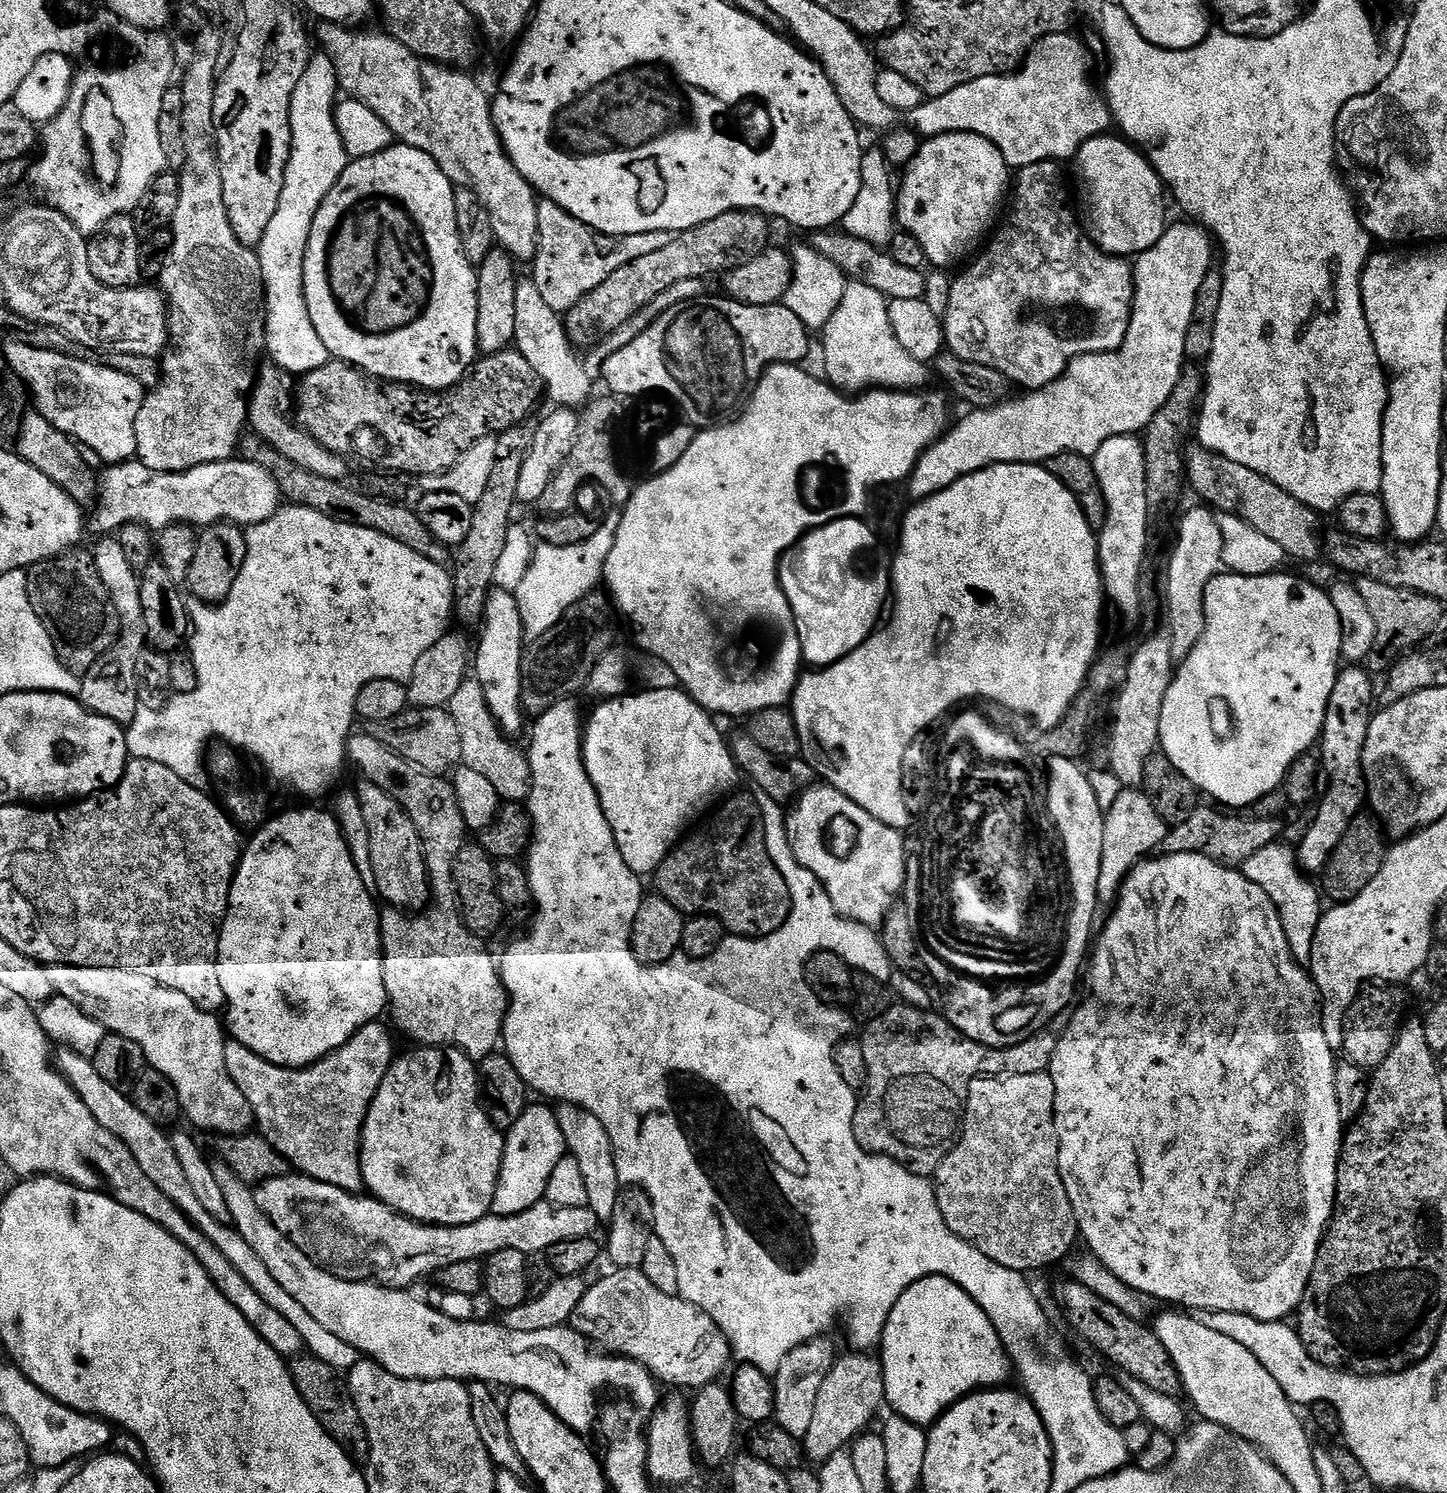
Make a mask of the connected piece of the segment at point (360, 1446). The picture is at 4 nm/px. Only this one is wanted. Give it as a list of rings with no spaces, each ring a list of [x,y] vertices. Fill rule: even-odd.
[[[311,1354],[295,1357],[291,1361],[290,1371],[298,1394],[302,1394],[306,1406],[310,1406],[314,1418],[318,1418],[322,1427],[342,1445],[349,1456],[367,1457],[366,1426],[362,1422],[362,1414],[358,1414],[358,1406],[354,1406],[354,1398],[348,1393],[347,1383],[342,1379],[341,1373]]]

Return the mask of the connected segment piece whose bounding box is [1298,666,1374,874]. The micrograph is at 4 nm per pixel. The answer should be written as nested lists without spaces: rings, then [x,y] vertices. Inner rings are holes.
[[[1360,666],[1345,667],[1337,675],[1336,685],[1330,694],[1324,731],[1318,741],[1318,757],[1328,775],[1328,785],[1319,797],[1320,809],[1314,812],[1312,829],[1298,847],[1300,867],[1308,874],[1320,874],[1327,869],[1334,850],[1338,850],[1342,838],[1346,838],[1346,830],[1350,830],[1356,817],[1366,808],[1368,787],[1362,766],[1362,750],[1370,734],[1374,707],[1372,708],[1372,680],[1364,670]]]

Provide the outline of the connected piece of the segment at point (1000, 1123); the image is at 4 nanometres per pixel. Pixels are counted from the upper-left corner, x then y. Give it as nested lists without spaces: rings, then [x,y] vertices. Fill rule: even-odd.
[[[1048,1072],[1038,1074],[1018,1074],[1017,1076],[989,1076],[975,1080],[972,1083],[971,1096],[966,1109],[966,1135],[957,1143],[956,1149],[940,1164],[940,1169],[934,1173],[936,1197],[940,1202],[940,1209],[948,1225],[964,1240],[971,1240],[972,1245],[986,1258],[998,1262],[998,1266],[1006,1266],[1015,1272],[1033,1274],[1039,1268],[1048,1268],[1059,1262],[1063,1256],[1068,1256],[1075,1246],[1076,1240],[1081,1239],[1082,1229],[1076,1218],[1076,1211],[1070,1202],[1070,1194],[1066,1194],[1066,1186],[1062,1182],[1060,1173],[1060,1139],[1056,1129],[1056,1091],[1054,1082]]]

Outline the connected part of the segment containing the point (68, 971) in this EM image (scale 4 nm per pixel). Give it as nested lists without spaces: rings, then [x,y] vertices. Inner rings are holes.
[[[54,964],[48,968],[48,973],[55,995],[74,1002],[74,1006],[90,1014],[90,1018],[97,1020],[109,1033],[130,1038],[130,1042],[138,1042],[138,1046],[142,1046],[149,1069],[166,1074],[166,1078],[174,1082],[184,1107],[183,1115],[186,1120],[188,1116],[194,1127],[205,1128],[208,1132],[221,1132],[219,1135],[224,1138],[247,1133],[251,1129],[248,1127],[253,1127],[252,1106],[226,1066],[226,1028],[219,1015],[202,1010],[193,1000],[186,998],[186,994],[162,986],[150,978],[150,974],[142,974],[138,970]]]

